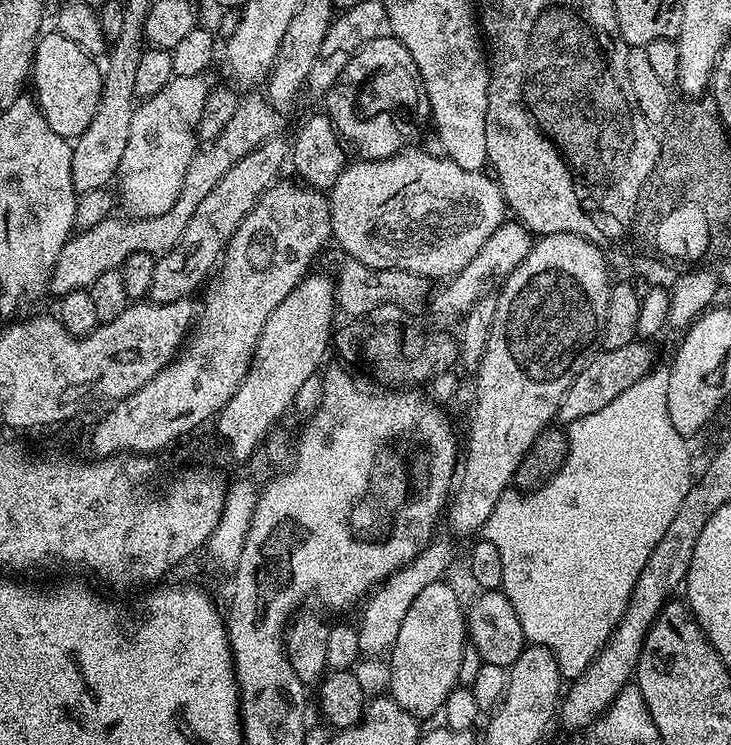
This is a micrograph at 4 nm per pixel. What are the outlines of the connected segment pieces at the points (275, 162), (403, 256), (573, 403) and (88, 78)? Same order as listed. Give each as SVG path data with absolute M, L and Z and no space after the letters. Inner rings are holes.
M280 139L267 140L260 148L246 154L227 170L222 180L214 186L214 190L203 199L197 212L190 217L179 244L163 253L156 261L150 293L151 303L169 304L191 297L191 292L207 278L208 271L217 267L224 249L228 246L229 238L236 233L246 214L260 201L265 190L281 179L280 171L283 170L284 164L286 168L289 163L289 141Z
M412 151L398 152L395 156L388 156L384 160L365 160L360 158L355 161L357 164L349 163L344 167L338 182L330 190L332 234L335 243L340 243L348 251L345 253L351 259L362 262L371 268L396 268L399 272L409 272L410 274L418 274L429 278L435 278L435 276L451 278L464 269L466 262L470 262L470 258L474 258L474 254L478 254L478 250L482 250L482 242L486 242L486 238L490 238L490 234L494 234L494 230L498 230L498 226L505 223L506 216L504 216L504 212L506 213L506 205L504 196L500 193L499 184L496 183L491 175L484 172L462 170L462 166L458 166L454 161L440 154L431 156L428 152Z
M637 338L626 346L604 348L588 365L585 363L564 396L564 403L560 405L559 423L567 426L578 418L586 418L586 414L594 414L597 410L602 410L606 402L614 402L614 398L618 398L622 390L630 390L634 382L638 382L653 371L655 364L652 363L656 360L656 352L648 344L651 343L647 339Z
M52 30L49 36L44 34L39 37L32 61L30 84L32 88L36 87L34 99L39 104L46 122L50 122L50 130L54 130L54 134L58 134L66 141L75 141L77 136L83 134L86 126L90 126L100 105L100 92L104 88L104 82L102 68L96 64L99 63L93 57L78 46L74 46L74 42L70 42L70 38L66 38L58 30Z

